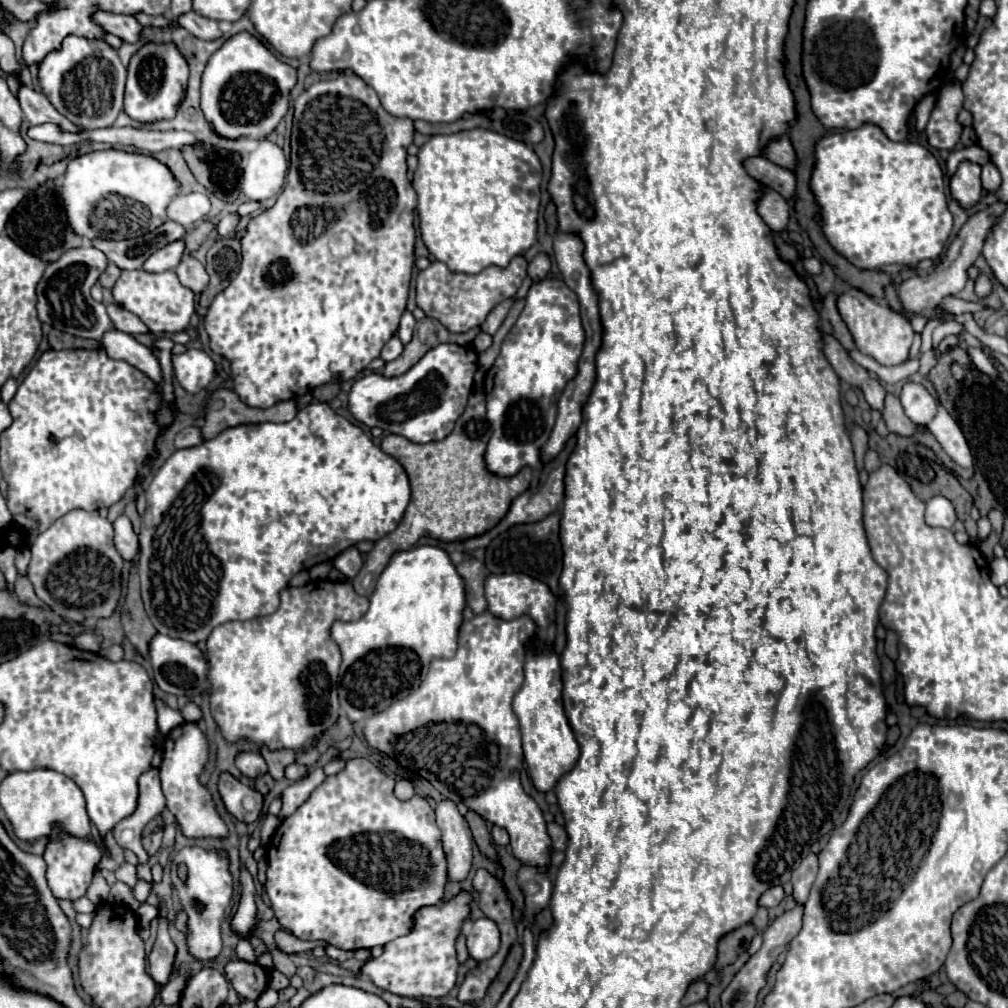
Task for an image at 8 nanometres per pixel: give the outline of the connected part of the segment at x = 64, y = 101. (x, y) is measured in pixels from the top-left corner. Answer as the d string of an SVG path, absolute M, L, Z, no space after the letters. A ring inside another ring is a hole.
M66 36L62 40L62 48L48 52L46 58L38 64L40 66L40 86L46 98L52 102L52 106L64 114L70 122L78 124L80 128L104 128L112 126L116 116L122 110L122 100L124 100L124 82L126 82L126 66L120 62L118 52L108 46L104 40L86 40L82 36Z

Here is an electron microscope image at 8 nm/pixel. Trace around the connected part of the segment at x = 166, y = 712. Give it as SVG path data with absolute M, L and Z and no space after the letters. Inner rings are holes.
M154 698L154 704L156 704L156 712L158 712L158 728L160 732L166 736L172 728L180 726L184 722L182 714L178 710L172 710L168 708L160 698Z

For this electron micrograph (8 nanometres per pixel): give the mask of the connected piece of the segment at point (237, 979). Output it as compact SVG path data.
M239 959L229 961L225 968L227 980L241 998L258 1000L258 996L268 988L270 972L256 964L256 977L254 974L254 963Z

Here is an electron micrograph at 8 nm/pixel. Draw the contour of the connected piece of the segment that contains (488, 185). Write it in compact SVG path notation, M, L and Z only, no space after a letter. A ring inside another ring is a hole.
M472 128L472 130L462 130L456 134L448 134L448 136L432 136L418 152L418 168L414 172L414 180L412 186L418 194L418 218L420 218L420 234L422 240L428 248L428 252L444 262L452 272L464 272L464 274L478 274L488 266L508 266L508 262L518 256L524 254L534 242L536 242L536 218L538 218L538 206L540 206L540 180L542 180L542 164L534 152L532 146L522 144L520 140L508 138L504 134L498 134L494 130L488 128Z

